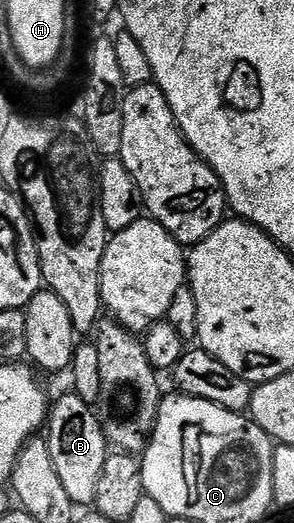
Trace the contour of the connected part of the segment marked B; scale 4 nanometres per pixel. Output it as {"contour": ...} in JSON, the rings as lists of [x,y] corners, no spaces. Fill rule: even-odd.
{"contour":[[[69,394],[58,404],[52,405],[47,417],[48,432],[47,455],[51,458],[51,462],[55,462],[55,474],[59,474],[63,490],[67,490],[67,498],[71,498],[75,506],[92,505],[99,470],[103,470],[103,462],[107,455],[105,431],[101,429],[101,421],[98,420],[96,411],[76,394]]]}

